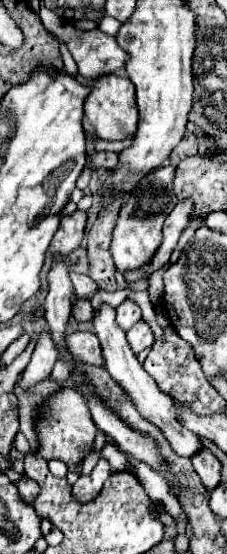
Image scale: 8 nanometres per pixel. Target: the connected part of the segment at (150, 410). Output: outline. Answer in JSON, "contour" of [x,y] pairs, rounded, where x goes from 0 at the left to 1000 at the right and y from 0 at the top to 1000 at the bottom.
{"contour":[[[454,551],[445,561],[427,565],[427,572],[410,576],[410,587],[419,587],[419,605],[436,608],[445,626],[454,626],[454,648],[463,648],[471,673],[507,684],[507,691],[524,691],[524,699],[542,699],[542,706],[595,727],[595,738],[612,742],[612,749],[630,749],[648,760],[665,760],[683,771],[700,771],[718,778],[727,792],[744,796],[744,803],[762,807],[762,814],[780,821],[841,825],[841,821],[877,818],[877,810],[894,810],[877,785],[824,778],[789,764],[789,749],[771,749],[762,724],[736,713],[718,713],[718,706],[700,706],[683,684],[665,684],[665,677],[648,677],[648,670],[630,670],[630,662],[604,652],[595,637],[577,637],[577,626],[559,623],[551,601],[524,597],[524,590],[507,583],[507,558],[480,554],[480,551]]]}

